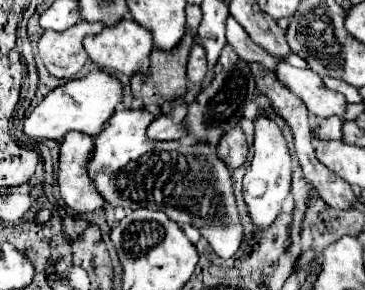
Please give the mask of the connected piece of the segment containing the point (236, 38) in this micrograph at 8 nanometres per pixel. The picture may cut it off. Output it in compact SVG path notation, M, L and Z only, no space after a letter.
M233 16L227 18L227 42L229 42L229 46L235 50L235 54L237 54L241 60L251 62L251 64L257 62L257 64L261 64L263 68L273 70L275 58L273 58L271 54L265 54L265 50L261 50L257 44L253 44L253 42L249 40L249 36L245 34L245 30L239 26L239 22L237 22Z

